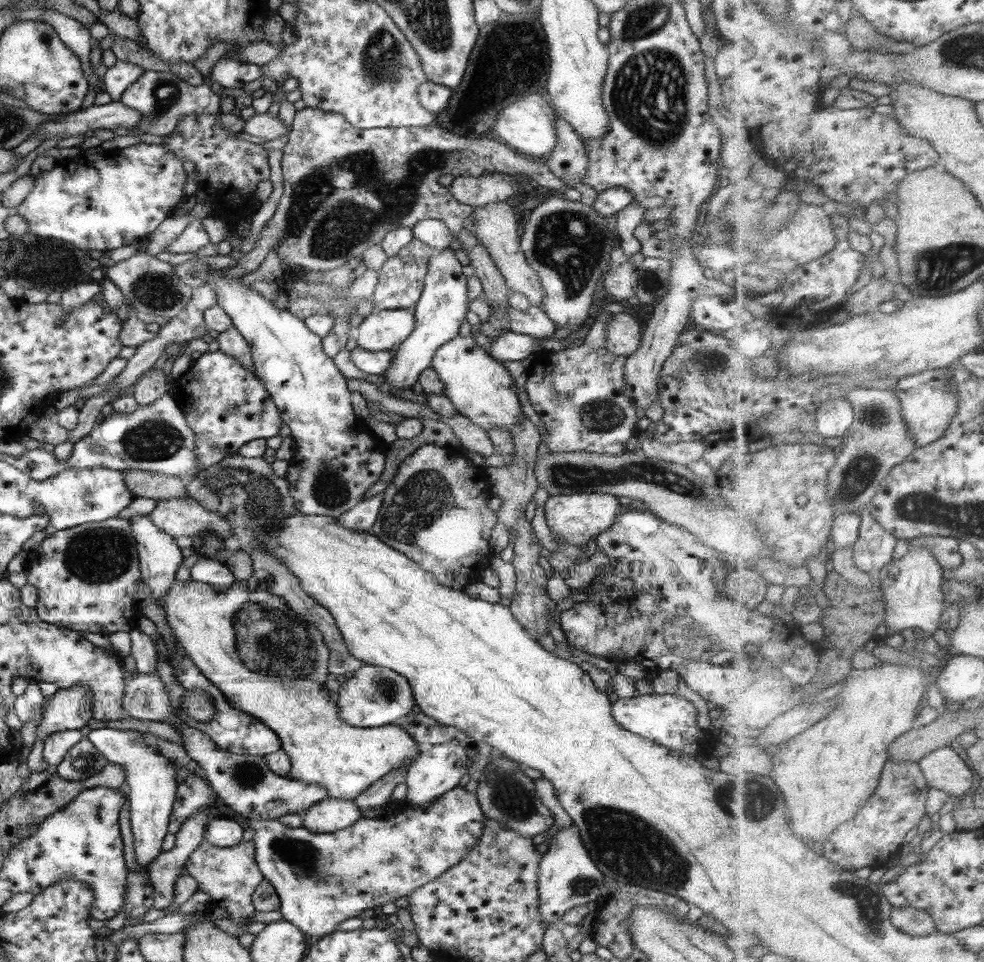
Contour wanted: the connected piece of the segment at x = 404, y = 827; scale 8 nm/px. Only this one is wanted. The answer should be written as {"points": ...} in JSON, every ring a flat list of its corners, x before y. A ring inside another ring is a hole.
{"points":[[456,787,451,791,445,792,442,796,439,796,436,800,433,800,430,804,423,807,412,807,408,805,406,810,400,810,396,812,392,818,359,818,354,824,344,828,344,830,336,832,328,832,328,834,316,834,314,832,308,832,307,828,303,826,300,828,292,828,282,824,278,819,272,820,251,820,250,829,255,831,253,842,255,843,255,859,258,863,259,869,263,874,263,877,274,886,276,894,278,894,281,905,279,908,280,914,283,919,296,925,304,934,310,934,310,936,316,936,322,938,328,936,337,930,338,924,348,920,348,918,359,917,362,912,370,910,374,906,384,906,388,902,394,902,401,896,408,896,412,894,417,888,424,886,436,880,440,875,444,874,449,868,456,866,464,857,478,844,482,831,484,831,485,814,482,812,475,792,466,791,464,787]]}

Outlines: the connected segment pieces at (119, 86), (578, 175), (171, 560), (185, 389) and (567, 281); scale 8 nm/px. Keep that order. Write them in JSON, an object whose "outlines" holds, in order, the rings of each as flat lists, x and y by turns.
{"outlines":[[[117,60,112,67,108,68,104,76,104,87,106,93,110,95,112,101,118,102,122,94,132,85,142,74,141,66,129,60]],[[554,112,554,128,556,129,556,147,547,157,546,163,550,172,558,176,568,188,582,182,588,170,586,148,577,132,566,120,560,119]],[[137,515,129,518,132,525,132,536,136,540,136,552,140,562,141,580,146,583,150,596,156,601,160,601,172,583,176,581,176,571,184,562,184,556,181,554,181,548,176,545,175,537,166,534,160,530,151,520,149,515]],[[220,350,202,354,198,360,192,360,190,367,182,376,175,380,176,402,185,414,185,419,190,428,195,432,195,451,199,460,197,467,205,469,220,462,224,452,238,453,240,447,257,438,270,438,280,434,281,419,280,409,272,400,264,383,240,363,240,360,224,354]],[[555,193,535,208,523,227,524,233,520,239,522,252,528,264,539,274,540,284,545,292,542,310,556,323,558,329,564,326,570,326,572,331,582,328,584,321,590,316,594,302,592,296,598,279,612,265,610,252,618,245,616,227,610,230,606,222,608,216,600,216,594,209,581,201,568,200,562,194]]]}

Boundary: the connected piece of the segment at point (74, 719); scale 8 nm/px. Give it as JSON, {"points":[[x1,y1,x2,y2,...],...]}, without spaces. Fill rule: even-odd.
{"points":[[72,686,58,690,49,697,43,708,36,736,46,739,54,731,80,730,92,720,90,698,86,686]]}

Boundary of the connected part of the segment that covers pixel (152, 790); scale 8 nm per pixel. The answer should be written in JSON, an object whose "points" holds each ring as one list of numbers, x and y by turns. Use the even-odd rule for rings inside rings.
{"points":[[110,727,92,729,87,739,97,748,104,758,119,764,125,772,128,784,128,804,130,804,130,824,134,835,136,860,147,873,149,864,162,852,162,842,168,832,168,822,177,799,178,782,175,763,164,756,156,747,139,741,139,731,122,730]]}

